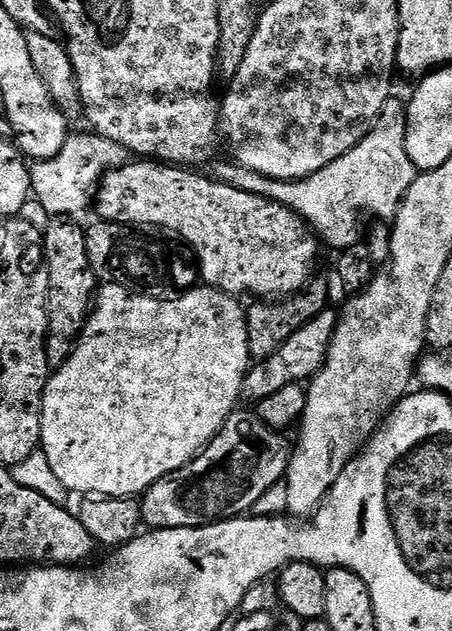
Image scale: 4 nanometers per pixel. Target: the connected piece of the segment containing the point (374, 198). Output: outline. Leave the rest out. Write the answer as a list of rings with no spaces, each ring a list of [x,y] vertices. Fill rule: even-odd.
[[[391,96],[383,104],[382,114],[372,124],[372,129],[364,136],[358,146],[353,150],[342,155],[341,158],[335,159],[329,166],[323,167],[322,170],[307,176],[302,180],[278,180],[266,178],[265,175],[258,174],[257,171],[246,170],[240,164],[232,160],[222,159],[222,156],[212,157],[201,165],[201,175],[210,178],[211,181],[222,182],[230,185],[234,189],[246,191],[246,193],[258,194],[267,200],[276,201],[280,205],[286,206],[294,213],[298,213],[307,221],[309,227],[317,235],[320,242],[325,247],[332,247],[336,252],[348,249],[350,246],[359,243],[358,222],[360,212],[370,214],[372,217],[384,222],[391,221],[397,210],[404,201],[404,196],[410,186],[416,180],[418,169],[410,161],[409,152],[406,150],[405,134],[408,132],[408,115],[407,105],[398,96]]]

